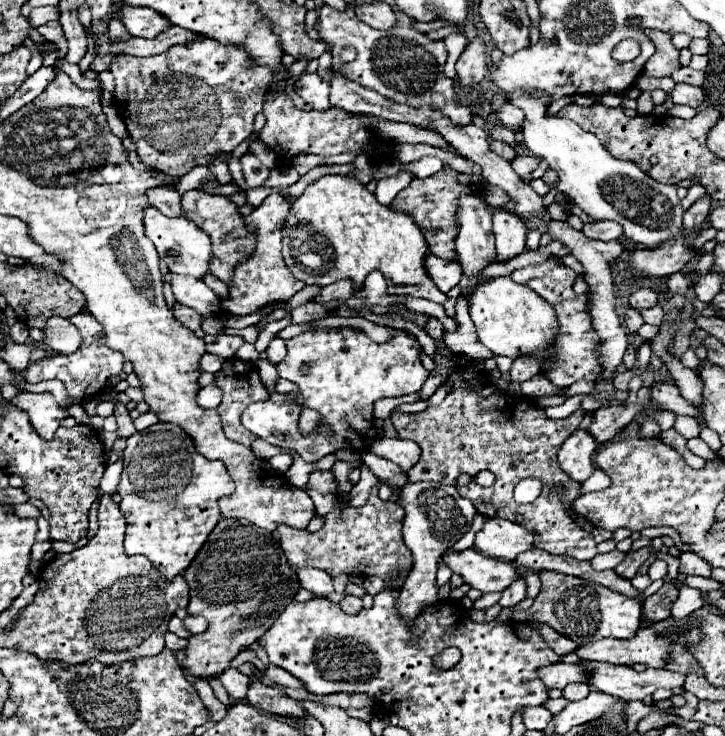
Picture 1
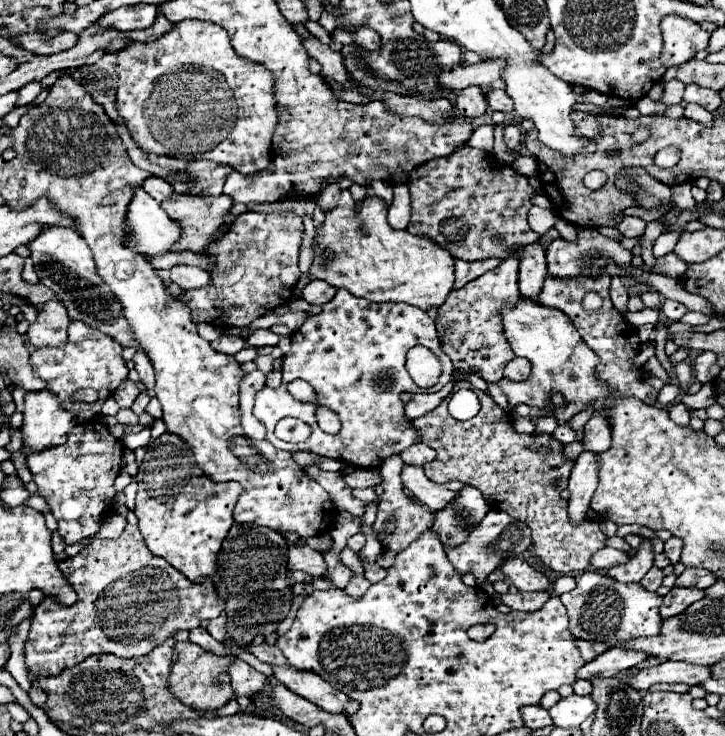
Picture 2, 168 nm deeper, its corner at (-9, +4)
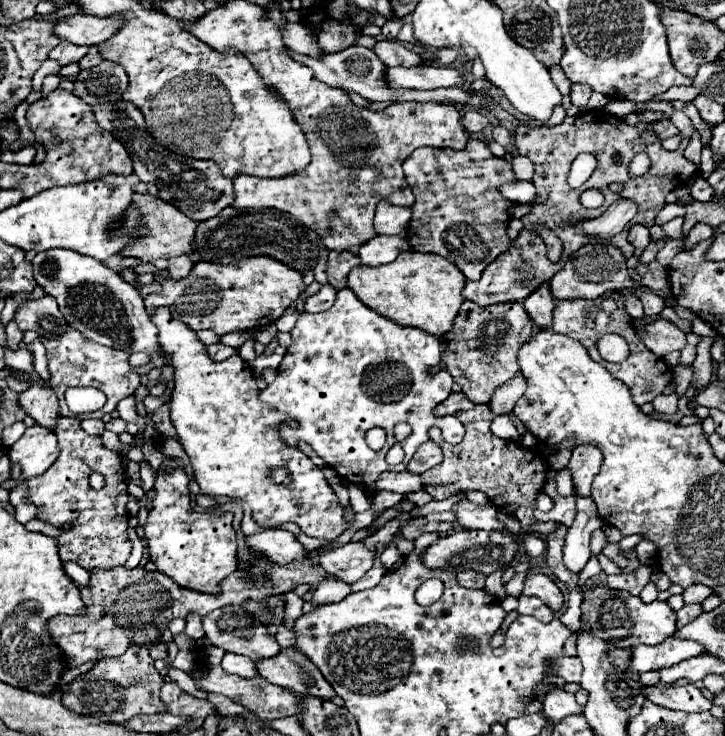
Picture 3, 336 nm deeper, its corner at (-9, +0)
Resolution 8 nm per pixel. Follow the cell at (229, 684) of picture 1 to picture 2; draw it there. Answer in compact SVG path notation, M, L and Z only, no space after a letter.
M235 660L229 668L229 676L231 676L231 686L235 690L235 696L247 696L253 698L257 692L263 690L263 686L267 684L267 678L257 672L255 668L251 668L247 662L243 660Z

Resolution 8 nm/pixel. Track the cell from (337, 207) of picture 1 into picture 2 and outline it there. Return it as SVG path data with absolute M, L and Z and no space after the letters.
M341 190L339 204L325 212L325 222L313 238L315 258L309 274L371 302L407 302L421 310L441 306L453 290L453 256L427 236L391 228L387 210L385 200L377 196L367 196L357 208L351 192Z

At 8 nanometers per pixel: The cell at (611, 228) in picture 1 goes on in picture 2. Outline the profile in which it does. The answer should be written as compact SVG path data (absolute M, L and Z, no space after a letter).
M631 216L631 218L623 218L615 228L617 228L623 236L627 236L627 238L635 238L635 236L641 236L641 234L643 234L643 228L645 228L645 226L647 226L645 220Z

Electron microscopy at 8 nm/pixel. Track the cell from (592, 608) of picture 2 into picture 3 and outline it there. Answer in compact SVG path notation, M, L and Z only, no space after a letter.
M595 586L587 590L581 610L583 610L583 622L591 626L591 636L603 638L615 648L635 648L639 644L655 646L661 644L665 638L673 636L673 632L677 630L675 626L677 616L667 602L655 600L651 604L643 604L639 596L627 596L627 592L611 588Z

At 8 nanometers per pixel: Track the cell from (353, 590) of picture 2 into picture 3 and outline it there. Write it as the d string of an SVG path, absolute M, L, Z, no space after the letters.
M347 542L339 548L319 554L319 566L323 566L335 578L353 584L373 566L375 554L377 546L365 546L363 542Z

